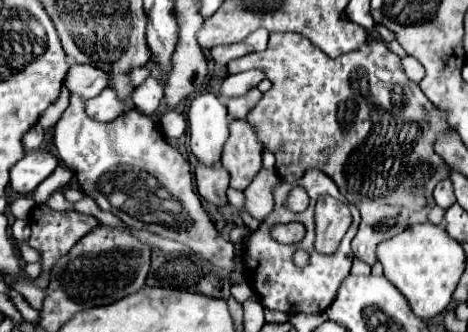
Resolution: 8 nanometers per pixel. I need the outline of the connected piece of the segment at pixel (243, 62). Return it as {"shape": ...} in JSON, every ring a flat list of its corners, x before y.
{"shape":[[275,33,269,37,267,51,233,59,227,69,229,73,261,69,273,83,247,115,247,121,259,135,259,143,277,157,275,169,285,183,295,183,307,169,317,167,329,175,341,195,361,211,361,227,353,239,353,253,367,265,377,263,375,249,381,241,407,229,413,213,433,205,435,185,449,177,449,165,433,149,437,137,447,135,451,129,447,113,435,107,417,83,407,79,401,59,389,51,387,43,381,39,367,41,361,49,333,59,301,35]]}

